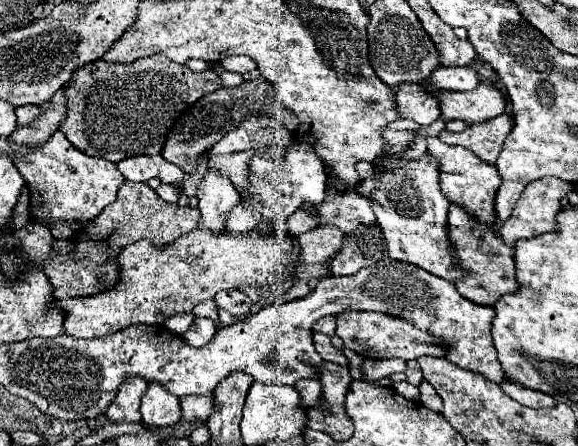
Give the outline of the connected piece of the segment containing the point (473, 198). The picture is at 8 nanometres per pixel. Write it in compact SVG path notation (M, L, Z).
M425 137L427 143L427 155L431 155L433 159L439 161L439 179L441 179L441 191L447 197L449 203L459 205L467 215L471 215L477 223L481 225L493 225L495 219L495 211L493 211L493 199L495 199L495 191L501 185L501 177L497 173L495 165L489 165L485 161L481 161L473 151L463 149L463 147L451 147L445 145L439 137Z

